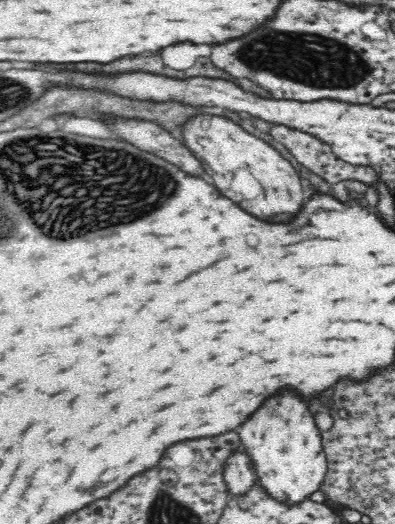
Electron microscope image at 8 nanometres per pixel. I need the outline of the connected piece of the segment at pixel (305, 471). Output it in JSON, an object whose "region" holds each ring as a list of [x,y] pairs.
{"region":[[[286,388],[284,392],[264,400],[252,418],[240,424],[236,432],[254,464],[258,484],[272,498],[286,504],[300,504],[324,482],[324,476],[328,474],[328,456],[322,446],[322,432],[314,422],[308,402],[294,390]]]}

